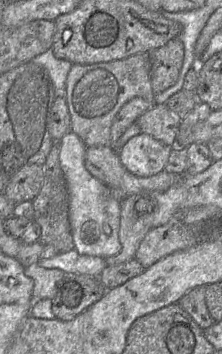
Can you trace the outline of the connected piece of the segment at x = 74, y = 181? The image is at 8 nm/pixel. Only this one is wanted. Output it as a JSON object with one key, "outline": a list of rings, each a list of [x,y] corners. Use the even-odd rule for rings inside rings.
{"outline":[[[69,131],[59,142],[55,143],[58,143],[60,150],[60,167],[63,171],[69,193],[69,222],[75,246],[74,249],[81,255],[96,256],[103,259],[117,255],[122,248],[119,240],[120,201],[112,195],[111,189],[106,184],[91,175],[86,169],[85,155],[87,146],[73,131]]]}

